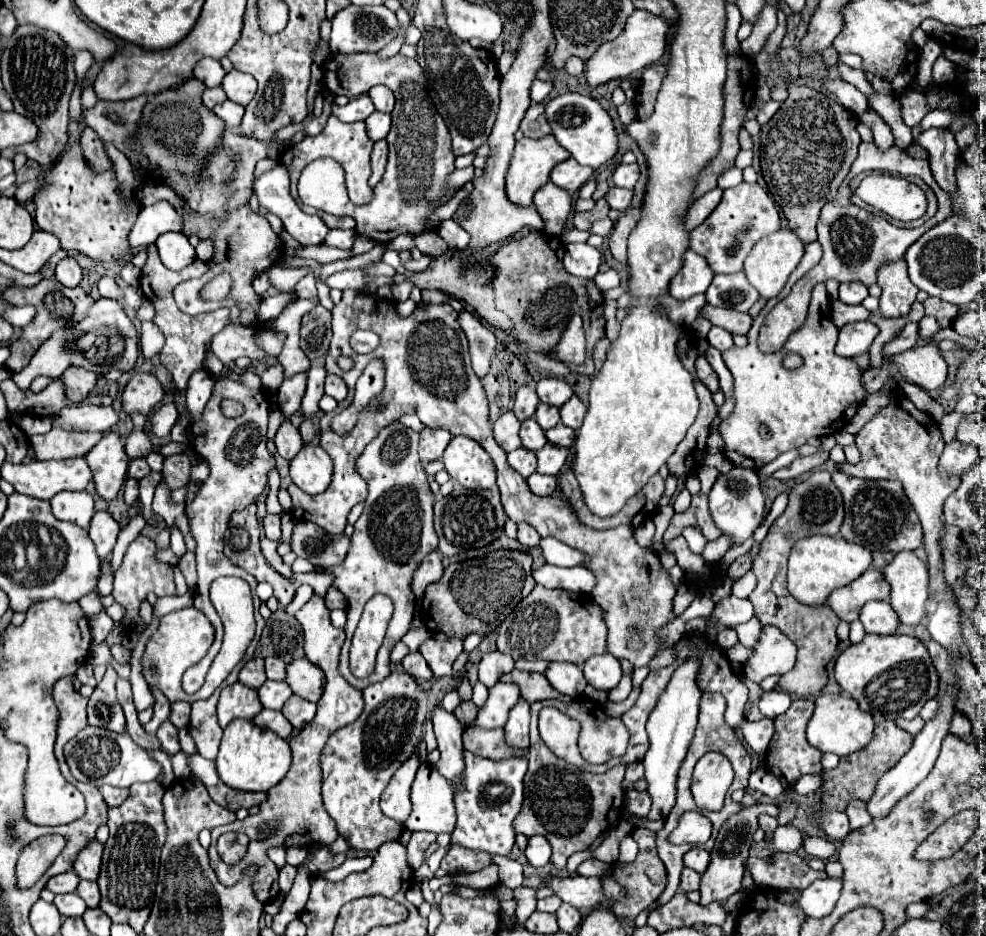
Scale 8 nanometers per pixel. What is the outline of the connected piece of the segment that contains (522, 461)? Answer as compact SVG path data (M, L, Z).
M518 448L514 452L508 454L508 464L524 478L528 478L530 474L536 472L536 454L526 450L526 448Z

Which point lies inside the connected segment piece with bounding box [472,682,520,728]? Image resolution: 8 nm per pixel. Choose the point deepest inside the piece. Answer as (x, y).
(494, 713)

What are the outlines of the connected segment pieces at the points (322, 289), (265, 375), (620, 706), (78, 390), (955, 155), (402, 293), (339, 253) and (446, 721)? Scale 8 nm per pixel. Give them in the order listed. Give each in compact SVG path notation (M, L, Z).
M317 282L316 283L317 290L318 290L318 298L320 300L320 303L322 306L324 306L328 310L332 310L334 308L334 303L330 299L330 288L326 286L322 282Z
M278 362L272 364L270 368L266 368L262 372L262 384L264 384L264 388L270 390L270 392L276 392L278 386L282 384L282 376L284 376L284 368Z
M634 688L624 702L606 702L606 714L620 718L624 712L628 712L634 706L636 698L638 698L638 688Z
M70 366L70 368L66 368L62 378L64 378L64 384L66 384L66 396L72 402L82 402L94 390L100 376L96 372L88 372L84 368Z
M930 128L920 134L916 144L928 150L934 178L950 194L950 188L956 188L954 168L960 160L960 148L954 134L948 128Z
M400 282L400 284L392 284L392 296L396 302L404 302L410 296L412 284L410 282Z
M318 244L318 246L298 248L296 256L300 256L300 258L312 258L316 262L328 264L328 262L336 262L336 260L348 260L348 258L354 256L354 252L352 250L340 250L340 248L330 248L330 246Z
M436 702L432 708L432 724L438 740L438 750L442 752L440 762L436 763L436 770L452 784L452 788L456 788L456 780L460 778L464 768L462 764L464 726L456 720L452 712L446 712L440 702Z

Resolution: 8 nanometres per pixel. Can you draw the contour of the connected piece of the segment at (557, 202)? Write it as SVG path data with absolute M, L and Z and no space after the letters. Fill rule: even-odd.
M548 182L534 194L534 204L538 208L538 214L544 220L544 230L552 236L560 236L566 224L566 218L572 210L570 194L556 184Z

